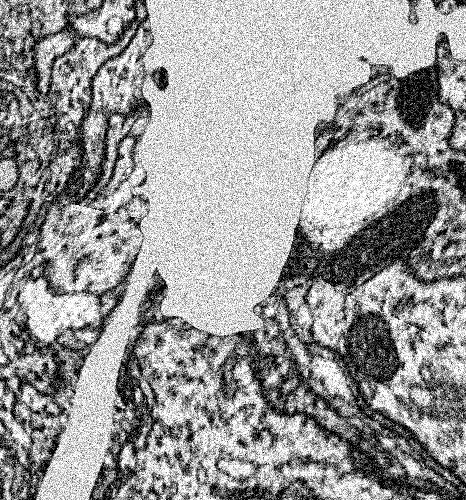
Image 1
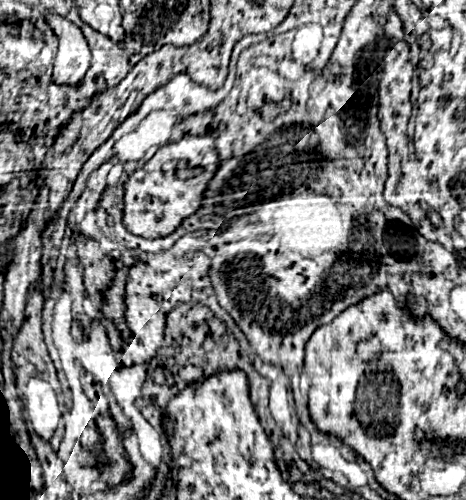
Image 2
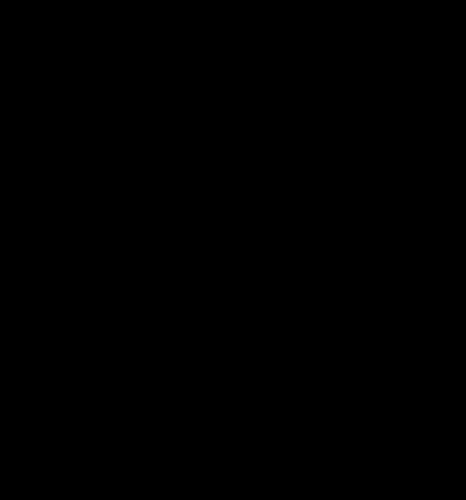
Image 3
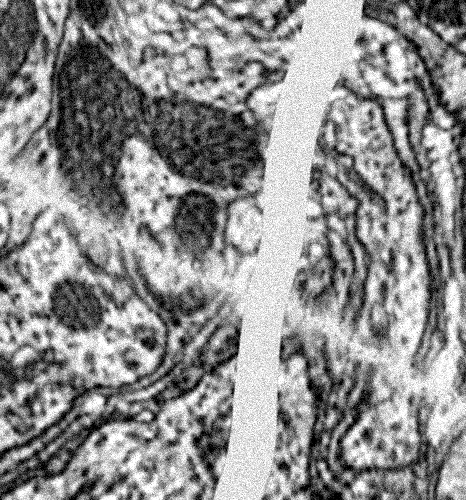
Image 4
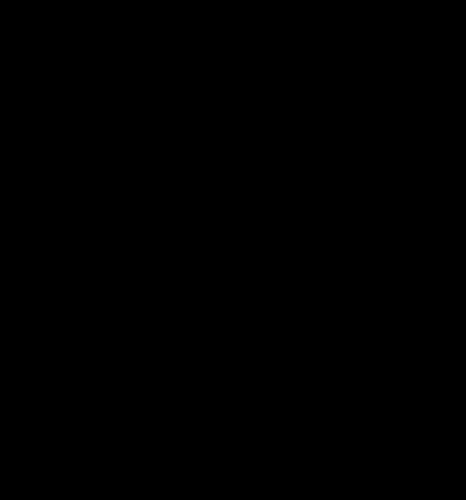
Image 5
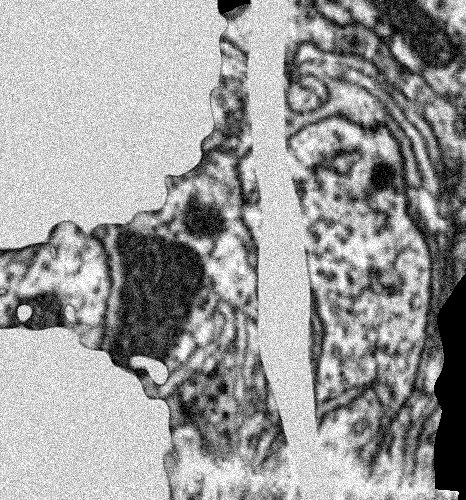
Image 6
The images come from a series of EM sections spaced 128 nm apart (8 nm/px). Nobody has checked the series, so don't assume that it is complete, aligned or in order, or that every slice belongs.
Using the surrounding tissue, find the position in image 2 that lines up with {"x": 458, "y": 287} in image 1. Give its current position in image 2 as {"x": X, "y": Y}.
{"x": 430, "y": 344}

